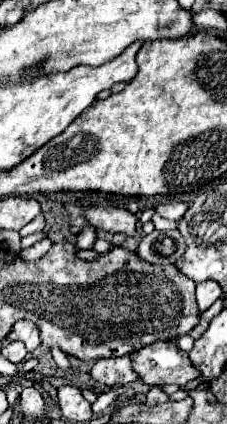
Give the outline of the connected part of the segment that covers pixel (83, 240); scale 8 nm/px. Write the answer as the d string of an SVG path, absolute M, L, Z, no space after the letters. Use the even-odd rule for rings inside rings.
M81 229L81 233L77 235L77 243L75 243L75 247L77 247L77 249L93 249L95 239L97 239L95 229Z

